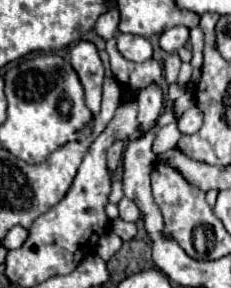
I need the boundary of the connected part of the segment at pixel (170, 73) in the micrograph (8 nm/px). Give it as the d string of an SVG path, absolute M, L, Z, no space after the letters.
M178 53L168 55L168 59L164 61L164 77L166 77L166 83L174 83L178 79L180 65L182 65L182 61L180 61Z

